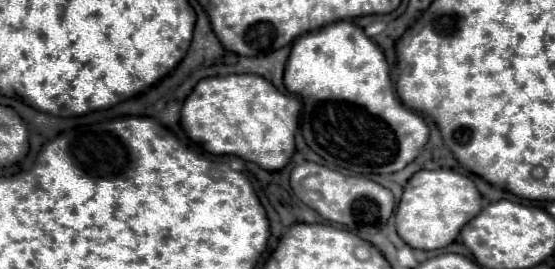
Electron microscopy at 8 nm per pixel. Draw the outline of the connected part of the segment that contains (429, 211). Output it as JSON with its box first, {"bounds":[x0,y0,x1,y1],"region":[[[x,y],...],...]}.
{"bounds":[395,169,481,249],"region":[[[435,169],[435,171],[419,171],[415,173],[399,201],[395,223],[399,237],[413,249],[441,249],[455,241],[461,227],[475,217],[481,209],[481,195],[475,189],[475,183],[469,177],[453,173],[449,169]]]}

